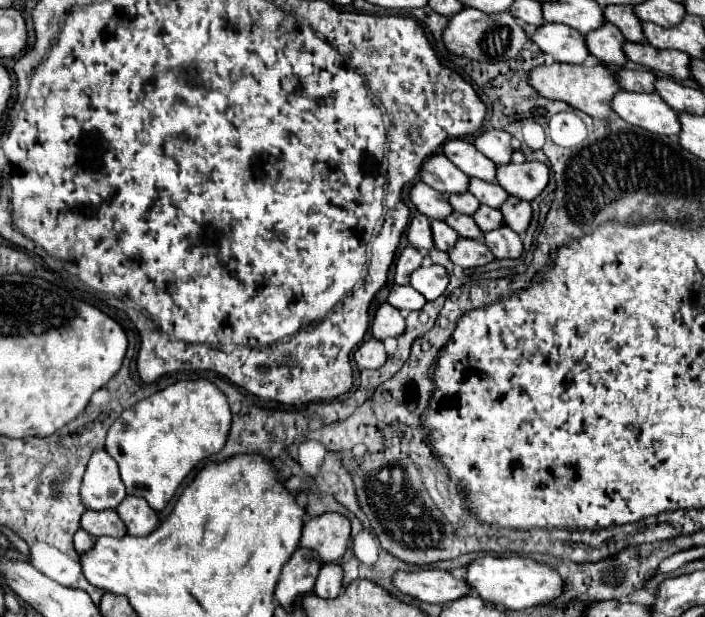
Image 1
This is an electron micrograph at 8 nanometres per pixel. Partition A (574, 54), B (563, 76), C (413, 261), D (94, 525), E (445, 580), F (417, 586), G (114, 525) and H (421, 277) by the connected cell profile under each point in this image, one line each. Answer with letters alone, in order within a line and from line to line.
A
B
C
D G
E F
H

